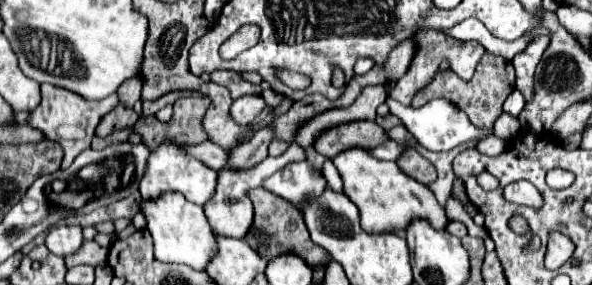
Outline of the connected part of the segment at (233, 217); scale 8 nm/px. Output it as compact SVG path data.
M292 143L282 155L278 157L266 157L262 163L258 163L256 167L248 169L248 171L232 171L232 169L222 169L220 175L218 175L218 189L216 189L216 195L206 203L204 211L206 211L206 217L208 217L208 223L210 227L214 229L214 233L222 233L222 237L238 237L238 239L244 239L246 233L250 231L250 225L254 221L254 209L250 205L250 199L248 199L248 191L254 189L254 187L260 187L262 181L266 177L270 177L272 173L276 173L278 169L286 167L288 163L294 163L294 161L306 161L306 151L302 145L298 143Z

